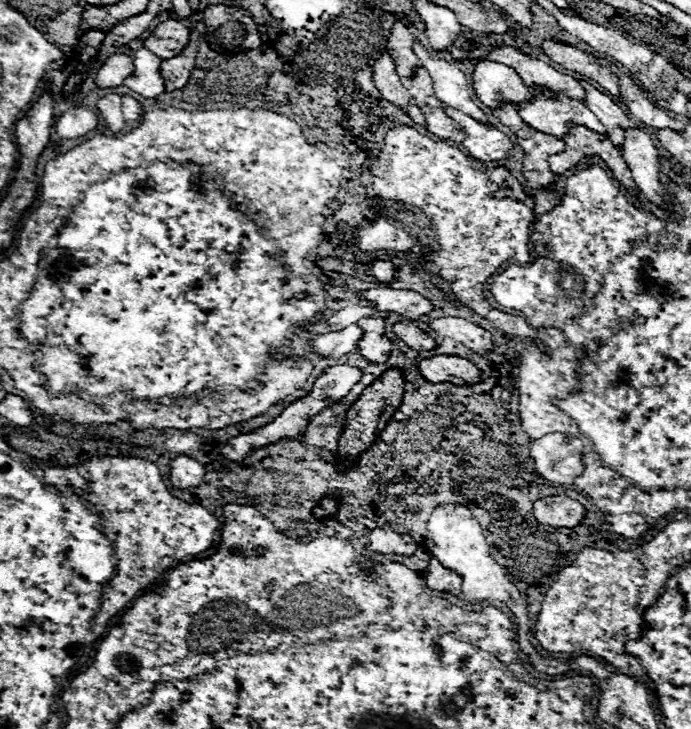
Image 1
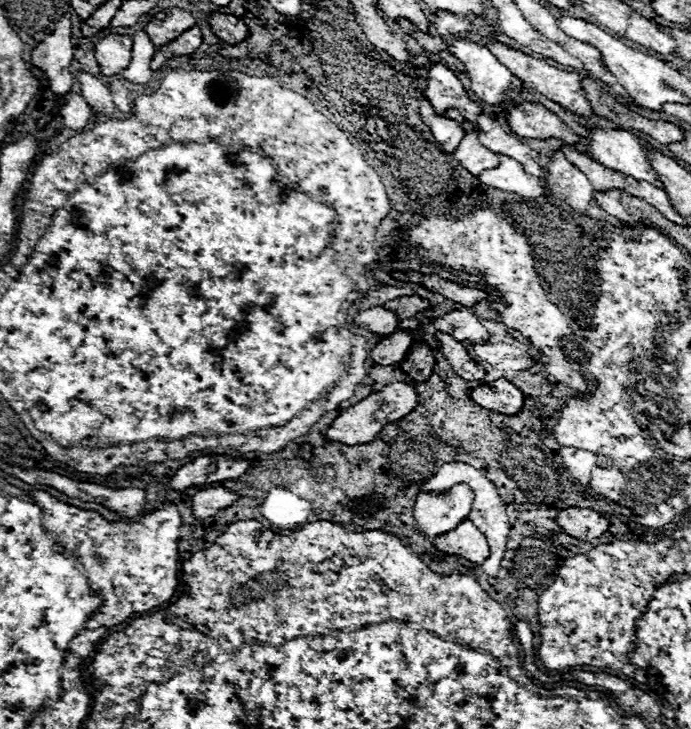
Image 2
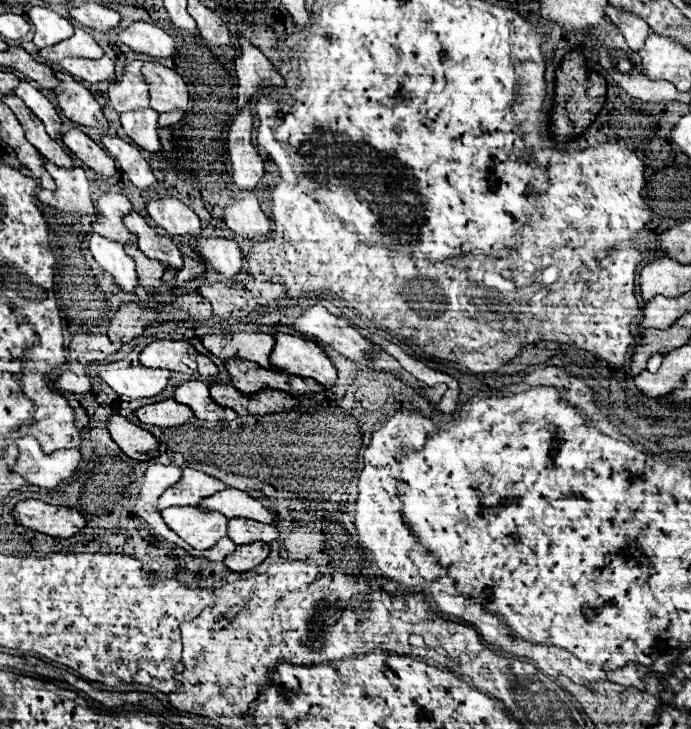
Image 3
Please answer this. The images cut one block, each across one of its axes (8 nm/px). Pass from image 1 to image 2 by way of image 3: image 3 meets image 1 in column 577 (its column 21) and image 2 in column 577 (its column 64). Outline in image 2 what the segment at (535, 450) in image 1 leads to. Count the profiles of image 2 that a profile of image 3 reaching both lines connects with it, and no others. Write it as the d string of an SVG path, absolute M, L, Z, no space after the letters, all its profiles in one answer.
M562 448L562 452L566 452L568 472L584 486L590 482L590 474L592 474L594 466L600 466L600 468L612 466L612 458L604 456L604 454L594 454L594 452L576 450L576 448Z

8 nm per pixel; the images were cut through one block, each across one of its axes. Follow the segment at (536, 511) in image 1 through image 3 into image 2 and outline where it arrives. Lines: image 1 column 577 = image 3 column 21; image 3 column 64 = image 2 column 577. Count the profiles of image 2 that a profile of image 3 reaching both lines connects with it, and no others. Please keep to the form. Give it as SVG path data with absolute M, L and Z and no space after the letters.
M566 508L556 516L556 524L578 540L600 538L608 528L610 520L592 508Z

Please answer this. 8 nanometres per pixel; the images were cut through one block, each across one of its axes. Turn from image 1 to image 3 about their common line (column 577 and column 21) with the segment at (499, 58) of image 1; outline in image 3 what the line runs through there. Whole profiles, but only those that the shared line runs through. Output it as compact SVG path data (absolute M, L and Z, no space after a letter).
M22 80L22 82L14 88L14 92L16 92L16 94L24 100L24 104L44 122L46 132L48 132L54 140L58 140L58 138L60 138L62 120L60 120L56 108L50 104L50 100L48 100L40 90L36 90L34 86L30 86L26 80Z

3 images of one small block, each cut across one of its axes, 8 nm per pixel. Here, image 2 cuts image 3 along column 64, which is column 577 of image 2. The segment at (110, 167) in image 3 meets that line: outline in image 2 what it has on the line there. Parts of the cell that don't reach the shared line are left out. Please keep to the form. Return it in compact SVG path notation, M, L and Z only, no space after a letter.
M522 102L518 106L512 106L508 110L506 120L514 130L514 134L522 138L536 138L536 140L556 138L568 146L582 142L582 136L578 136L568 124L564 124L556 114L552 114L540 104Z

